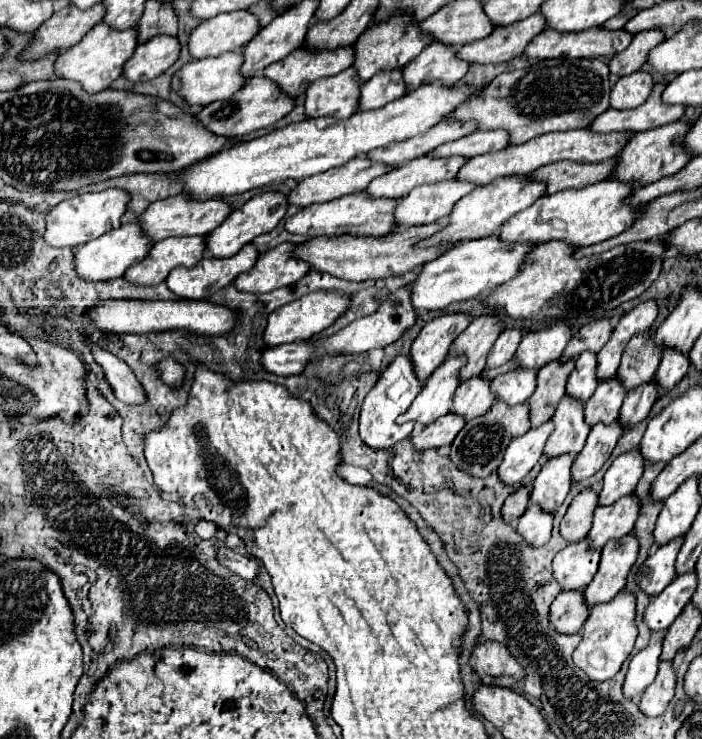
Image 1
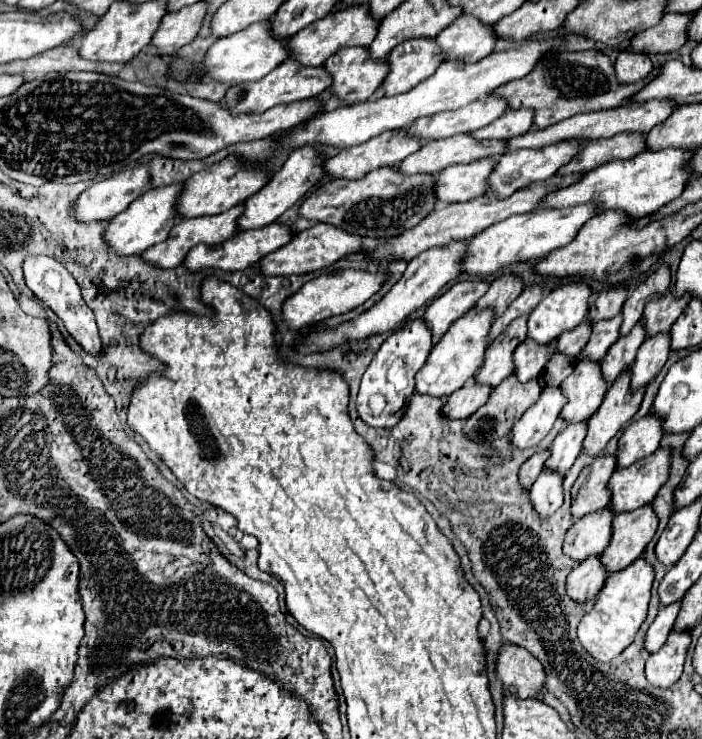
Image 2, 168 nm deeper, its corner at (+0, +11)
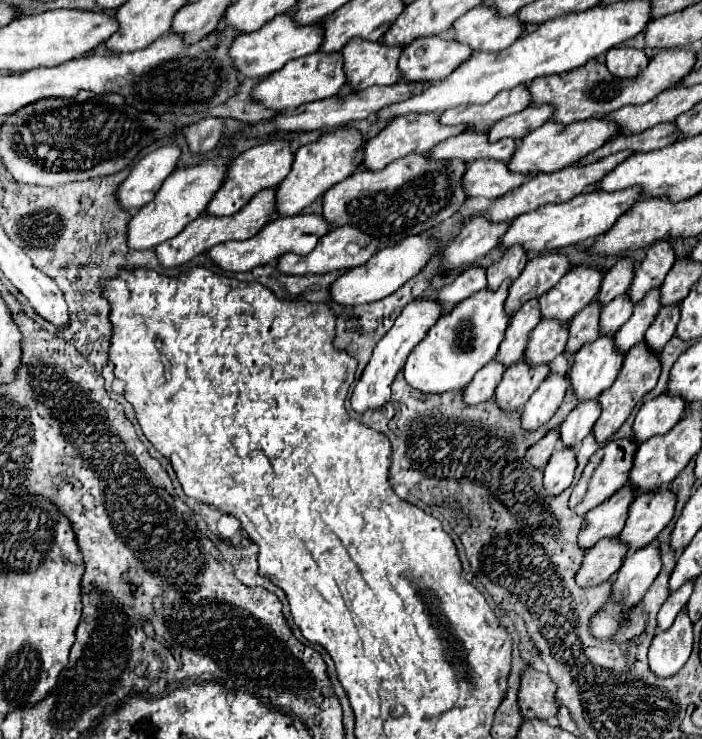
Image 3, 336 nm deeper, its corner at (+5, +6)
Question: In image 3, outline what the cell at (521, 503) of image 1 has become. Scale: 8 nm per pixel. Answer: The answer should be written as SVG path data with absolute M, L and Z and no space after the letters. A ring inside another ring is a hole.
M550 430L542 440L538 440L532 448L528 448L528 454L526 454L528 462L532 462L532 466L544 466L552 456L552 452L556 450L558 440L560 440L560 432Z

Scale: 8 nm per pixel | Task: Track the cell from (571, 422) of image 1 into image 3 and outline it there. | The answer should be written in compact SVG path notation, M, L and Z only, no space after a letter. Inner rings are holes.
M602 334L594 342L586 342L572 366L572 386L580 400L596 400L608 388L624 362L624 354L616 350L614 336Z

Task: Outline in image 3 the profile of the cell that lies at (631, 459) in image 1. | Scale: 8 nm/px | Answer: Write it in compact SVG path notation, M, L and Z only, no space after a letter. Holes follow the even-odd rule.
M662 392L660 396L646 400L634 420L634 438L644 442L652 436L668 432L684 414L686 400L682 396L670 396Z

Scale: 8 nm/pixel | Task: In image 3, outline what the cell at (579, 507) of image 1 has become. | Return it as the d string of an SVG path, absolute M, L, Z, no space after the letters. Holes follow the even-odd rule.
M632 438L610 440L610 442L606 442L606 446L602 446L600 450L596 450L594 456L590 458L588 466L584 468L584 474L582 474L580 482L572 490L570 510L576 512L576 514L580 514L580 516L584 516L588 510L592 510L594 506L602 504L614 492L618 492L628 482L628 474L632 470L632 462L634 462L636 450L638 450L638 442L632 440Z

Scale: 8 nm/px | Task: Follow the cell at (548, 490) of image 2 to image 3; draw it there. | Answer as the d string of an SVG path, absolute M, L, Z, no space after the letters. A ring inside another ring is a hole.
M558 446L556 452L552 454L552 458L544 470L544 488L550 494L560 494L562 490L566 490L572 484L574 472L578 466L576 452L578 452L576 448Z

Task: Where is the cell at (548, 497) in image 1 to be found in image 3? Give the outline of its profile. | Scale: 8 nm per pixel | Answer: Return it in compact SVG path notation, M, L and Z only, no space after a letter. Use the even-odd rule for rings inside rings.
M582 400L568 418L560 424L560 442L564 446L578 446L586 438L600 416L600 404L596 400Z

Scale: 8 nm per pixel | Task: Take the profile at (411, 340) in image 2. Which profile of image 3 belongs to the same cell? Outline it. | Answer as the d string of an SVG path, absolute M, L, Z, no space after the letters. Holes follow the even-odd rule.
M414 298L396 318L394 326L390 328L390 332L376 344L374 354L368 362L368 366L362 372L362 378L358 380L354 394L350 398L352 402L352 410L356 412L366 412L366 410L374 410L384 406L384 402L388 402L390 396L390 384L394 382L394 376L404 368L404 362L408 358L408 354L414 350L414 346L424 338L424 334L428 332L428 326L432 326L432 322L436 322L436 318L440 318L442 314L442 306L438 300L432 298Z

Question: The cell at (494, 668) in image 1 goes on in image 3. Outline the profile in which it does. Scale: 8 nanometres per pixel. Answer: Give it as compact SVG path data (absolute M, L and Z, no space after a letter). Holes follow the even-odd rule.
M532 666L524 670L520 684L520 710L526 720L548 720L558 714L556 684L548 678L548 674L538 672Z

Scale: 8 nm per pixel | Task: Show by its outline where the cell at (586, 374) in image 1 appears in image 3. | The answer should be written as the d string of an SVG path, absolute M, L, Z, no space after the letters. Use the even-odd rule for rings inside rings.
M622 294L612 302L608 302L602 308L600 334L616 334L616 330L620 330L620 326L632 316L632 308L634 308L634 302L630 300L628 294Z

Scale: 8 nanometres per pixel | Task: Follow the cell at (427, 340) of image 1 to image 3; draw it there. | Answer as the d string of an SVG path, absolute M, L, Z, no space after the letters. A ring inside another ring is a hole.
M470 266L462 274L458 274L454 282L446 284L438 292L438 302L442 302L444 312L448 312L456 302L472 296L472 292L478 292L482 288L486 288L486 270L480 266Z

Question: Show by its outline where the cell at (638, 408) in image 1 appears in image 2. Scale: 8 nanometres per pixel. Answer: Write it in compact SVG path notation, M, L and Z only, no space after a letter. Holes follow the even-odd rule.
M669 335L665 337L649 337L639 347L637 359L631 367L631 391L647 387L663 369L669 357Z

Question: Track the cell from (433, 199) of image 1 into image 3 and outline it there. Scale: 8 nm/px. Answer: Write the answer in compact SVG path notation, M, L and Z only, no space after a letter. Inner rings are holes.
M492 158L476 160L468 166L468 174L464 176L464 190L468 196L484 196L484 198L500 198L506 192L518 188L526 182L528 176L514 174L508 170L508 162L498 162Z

